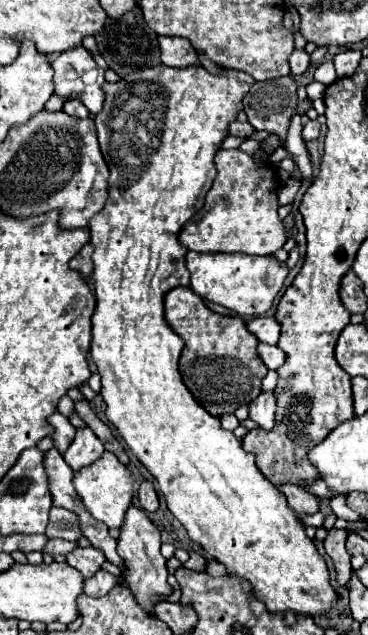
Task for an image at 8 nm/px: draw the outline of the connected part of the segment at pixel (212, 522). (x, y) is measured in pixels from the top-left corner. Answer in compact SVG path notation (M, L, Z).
M158 65L152 69L142 69L138 73L132 73L128 77L124 77L118 83L106 83L104 91L106 91L106 101L104 101L104 109L100 111L100 115L96 115L96 129L98 129L98 141L100 141L100 149L102 155L110 167L110 193L108 193L108 201L104 205L104 209L100 213L96 213L90 219L90 243L94 245L94 253L92 253L92 261L94 261L94 285L96 285L96 311L92 315L92 349L90 355L94 359L94 363L98 365L98 373L102 377L102 397L106 403L106 417L108 421L118 429L118 433L122 435L122 439L126 441L126 445L130 447L130 451L138 457L138 461L152 473L152 477L158 481L160 491L166 497L166 505L170 509L170 513L184 525L184 529L188 531L188 537L198 543L206 553L210 553L218 563L222 563L226 567L226 573L230 577L238 577L238 579L246 579L252 585L252 597L256 597L258 601L262 601L270 613L278 613L278 611L296 611L302 615L324 615L332 609L332 605L336 605L338 601L338 593L334 591L334 587L330 585L330 571L328 565L324 561L324 557L318 553L314 541L306 535L304 525L300 523L300 519L296 517L296 513L288 507L286 497L258 471L256 463L254 463L254 455L246 453L242 443L234 437L232 431L224 431L218 417L212 417L198 401L194 401L192 393L188 391L188 387L182 383L180 371L178 371L178 357L180 351L184 347L184 341L170 329L170 325L164 321L164 295L178 287L178 285L190 285L190 273L184 265L184 255L188 249L184 249L178 243L178 231L182 229L182 225L192 219L192 215L202 209L204 205L204 197L210 191L210 185L216 177L216 169L214 169L214 153L220 149L222 139L228 135L228 123L236 119L236 115L242 111L242 97L248 93L250 85L254 83L254 79L248 73L240 73L240 71L226 71L224 75L210 75L204 67L186 67L186 69L174 69L174 67L166 67L166 65Z

